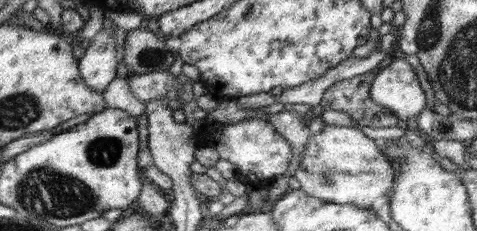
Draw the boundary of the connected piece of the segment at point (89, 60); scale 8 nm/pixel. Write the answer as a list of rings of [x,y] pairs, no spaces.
[[[103,27],[90,40],[86,54],[79,60],[83,80],[98,94],[103,94],[117,78],[117,44],[114,33]]]

